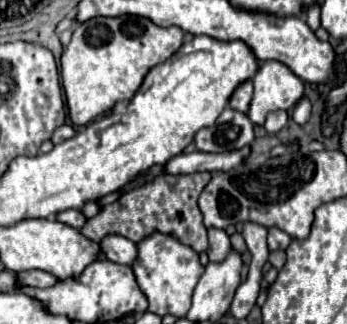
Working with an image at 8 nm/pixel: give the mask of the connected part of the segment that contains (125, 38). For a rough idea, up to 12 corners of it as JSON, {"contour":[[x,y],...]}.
{"contour":[[145,17],[79,23],[61,53],[69,117],[129,101],[183,43]]}

